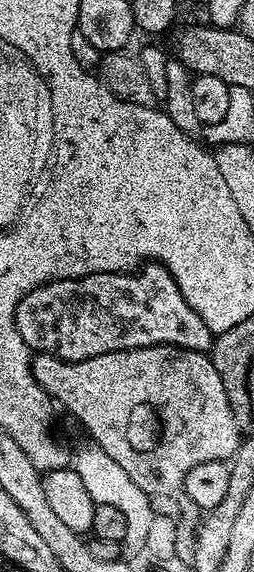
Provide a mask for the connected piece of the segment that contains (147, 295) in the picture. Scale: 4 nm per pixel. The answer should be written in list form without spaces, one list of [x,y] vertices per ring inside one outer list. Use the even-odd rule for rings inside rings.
[[[150,261],[123,274],[91,274],[35,286],[26,296],[22,296],[18,304],[16,327],[29,351],[52,354],[67,362],[81,362],[106,352],[147,346],[177,346],[183,350],[208,352],[214,341],[212,330],[202,320],[202,316],[198,316],[198,312],[186,304],[186,296],[182,296],[171,272],[160,263]]]

